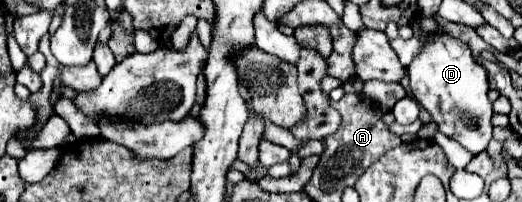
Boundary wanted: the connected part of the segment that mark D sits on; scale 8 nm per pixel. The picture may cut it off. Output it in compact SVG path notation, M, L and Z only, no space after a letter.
M410 23L410 27L414 33L422 33L426 37L422 53L408 67L412 95L432 115L444 135L458 141L472 155L486 151L492 139L492 103L488 99L488 79L484 67L474 63L472 51L458 39L424 33L418 23Z

